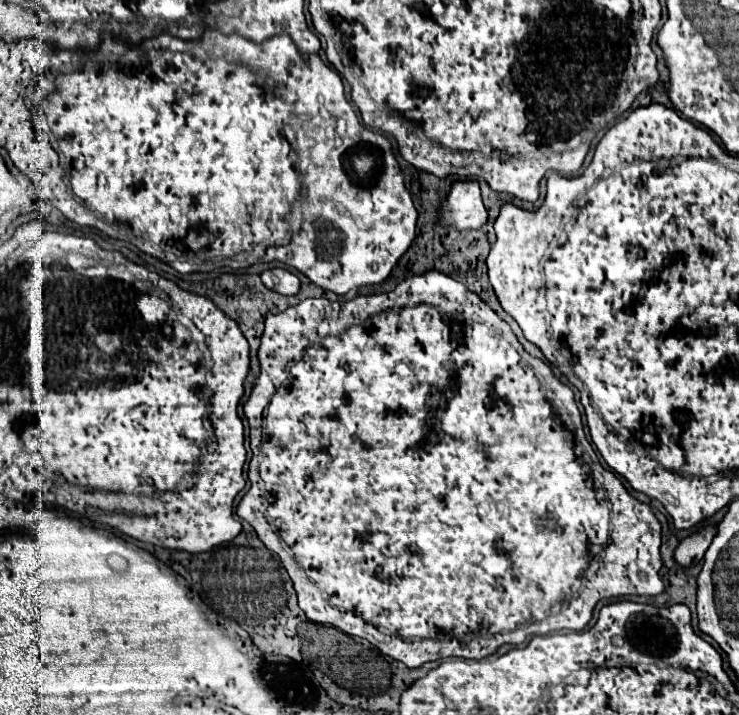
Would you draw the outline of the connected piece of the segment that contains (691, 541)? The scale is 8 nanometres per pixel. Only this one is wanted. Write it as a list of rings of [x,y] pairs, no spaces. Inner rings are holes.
[[[705,525],[701,527],[697,533],[685,537],[679,547],[675,549],[675,559],[679,565],[683,567],[691,567],[691,565],[697,565],[701,559],[703,559],[703,553],[707,551],[707,547],[711,545],[713,537],[717,533],[717,527],[715,525]]]

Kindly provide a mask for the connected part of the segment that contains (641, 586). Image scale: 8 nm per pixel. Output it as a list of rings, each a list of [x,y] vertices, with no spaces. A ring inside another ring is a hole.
[[[429,271],[401,281],[389,293],[357,295],[351,301],[329,301],[323,297],[305,299],[281,313],[267,313],[257,357],[259,377],[243,405],[251,427],[253,459],[249,461],[247,473],[251,489],[237,505],[237,515],[255,529],[265,547],[279,555],[295,585],[299,607],[305,611],[307,619],[363,637],[379,647],[381,653],[405,663],[407,667],[421,667],[427,661],[443,657],[483,659],[493,655],[505,643],[525,643],[529,635],[543,635],[561,629],[581,631],[591,621],[593,609],[601,599],[621,595],[653,597],[665,591],[659,577],[663,565],[659,553],[659,519],[647,503],[629,495],[615,473],[609,469],[601,471],[599,457],[593,455],[593,447],[585,437],[581,413],[573,401],[570,386],[554,374],[549,364],[533,359],[517,341],[511,327],[463,283],[439,271]],[[437,421],[441,423],[443,433],[431,443],[429,425],[435,425]],[[605,477],[607,483],[615,481],[615,487],[611,489],[611,509],[609,499],[605,497]]]

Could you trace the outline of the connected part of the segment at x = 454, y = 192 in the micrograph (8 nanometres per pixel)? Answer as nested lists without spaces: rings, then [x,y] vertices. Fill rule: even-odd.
[[[477,181],[453,183],[447,199],[441,203],[441,227],[453,227],[457,231],[479,229],[487,223],[487,209],[481,201]]]

